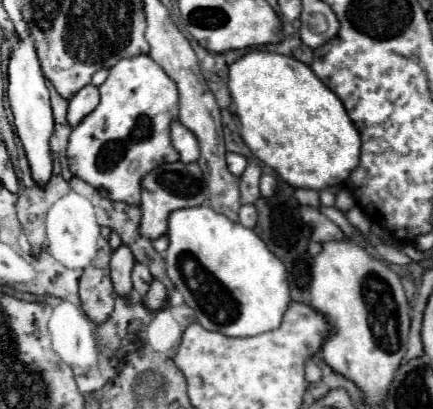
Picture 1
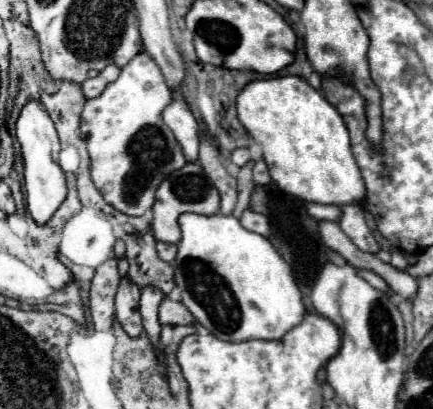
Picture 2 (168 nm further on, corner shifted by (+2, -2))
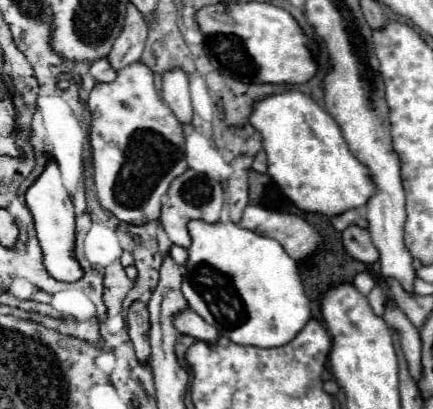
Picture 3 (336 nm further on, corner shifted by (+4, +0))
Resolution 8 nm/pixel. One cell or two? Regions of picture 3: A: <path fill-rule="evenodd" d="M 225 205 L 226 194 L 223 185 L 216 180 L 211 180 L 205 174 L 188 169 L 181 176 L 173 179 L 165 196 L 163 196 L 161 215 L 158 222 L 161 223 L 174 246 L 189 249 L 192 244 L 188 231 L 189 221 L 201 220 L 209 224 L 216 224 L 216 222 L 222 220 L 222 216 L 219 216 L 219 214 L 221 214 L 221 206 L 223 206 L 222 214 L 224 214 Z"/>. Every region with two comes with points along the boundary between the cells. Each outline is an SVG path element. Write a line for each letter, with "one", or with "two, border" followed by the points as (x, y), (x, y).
A: one

